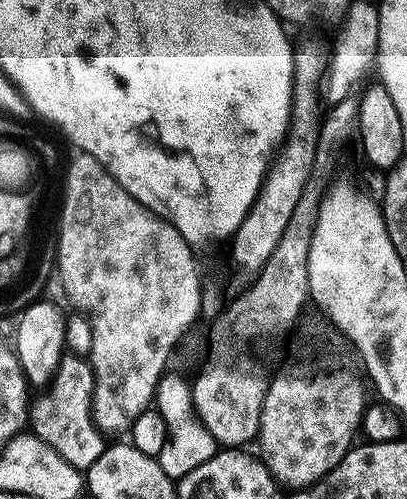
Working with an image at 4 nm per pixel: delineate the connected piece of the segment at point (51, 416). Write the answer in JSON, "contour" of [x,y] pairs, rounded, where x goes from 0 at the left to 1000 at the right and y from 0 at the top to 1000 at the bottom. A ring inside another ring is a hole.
{"contour":[[[160,713],[150,717],[147,739],[138,743],[138,754],[115,780],[118,798],[98,798],[91,806],[86,800],[74,814],[76,868],[91,870],[113,890],[123,890],[123,898],[133,898],[133,906],[143,906],[152,922],[162,922],[184,942],[199,946],[214,946],[231,930],[231,922],[241,922],[241,914],[251,914],[251,906],[260,900],[258,872],[226,838],[226,788],[233,770],[236,758],[214,723],[187,713]]]}

